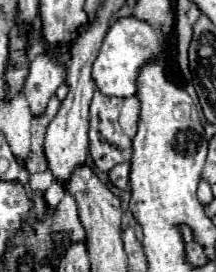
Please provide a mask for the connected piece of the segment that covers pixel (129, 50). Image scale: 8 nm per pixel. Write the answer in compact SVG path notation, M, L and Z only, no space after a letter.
M125 16L115 20L93 64L93 80L97 88L107 96L119 96L119 98L133 96L137 92L137 78L141 68L161 52L159 38L161 38L159 32L151 24L137 20L135 16Z

